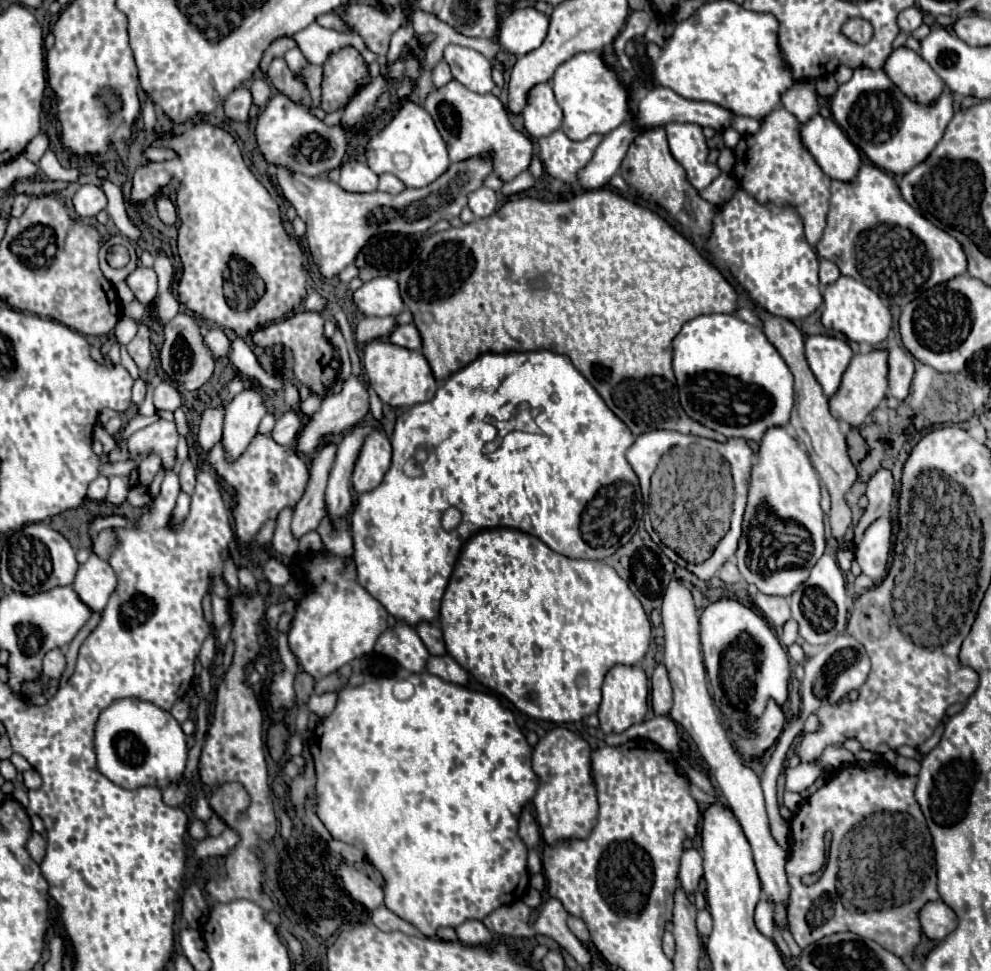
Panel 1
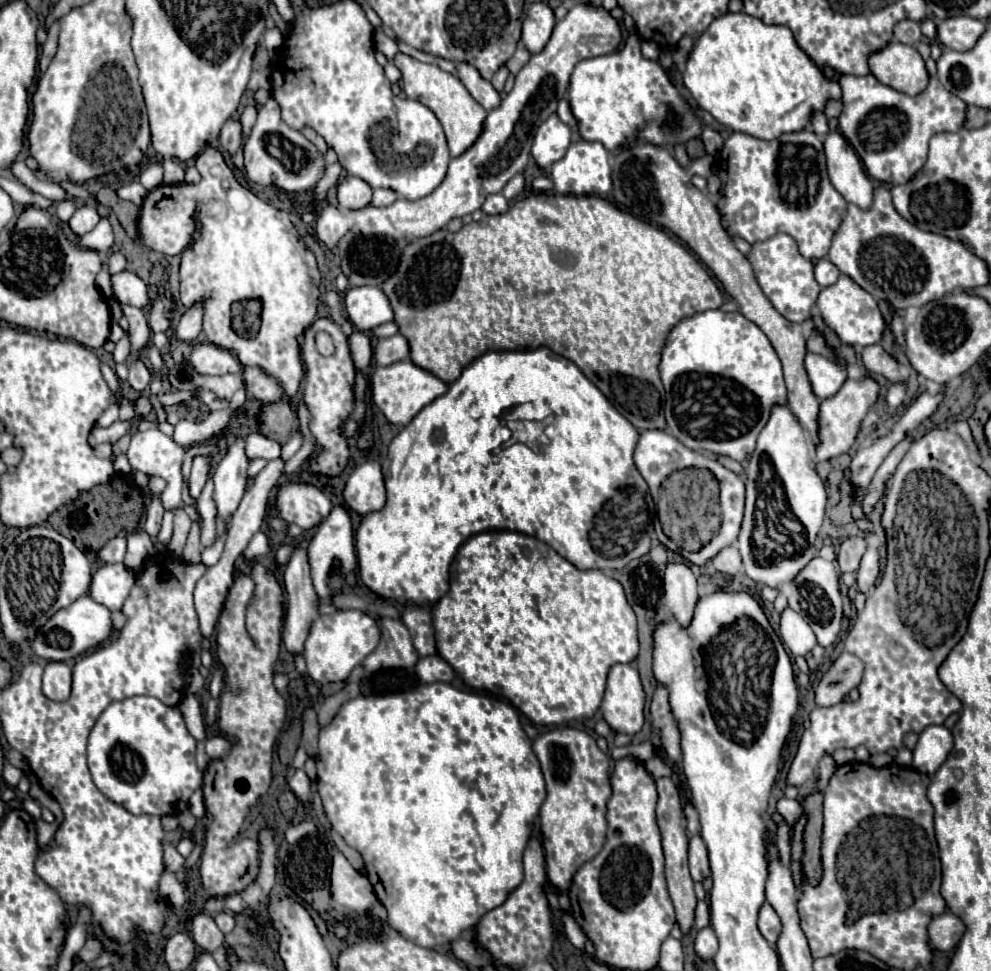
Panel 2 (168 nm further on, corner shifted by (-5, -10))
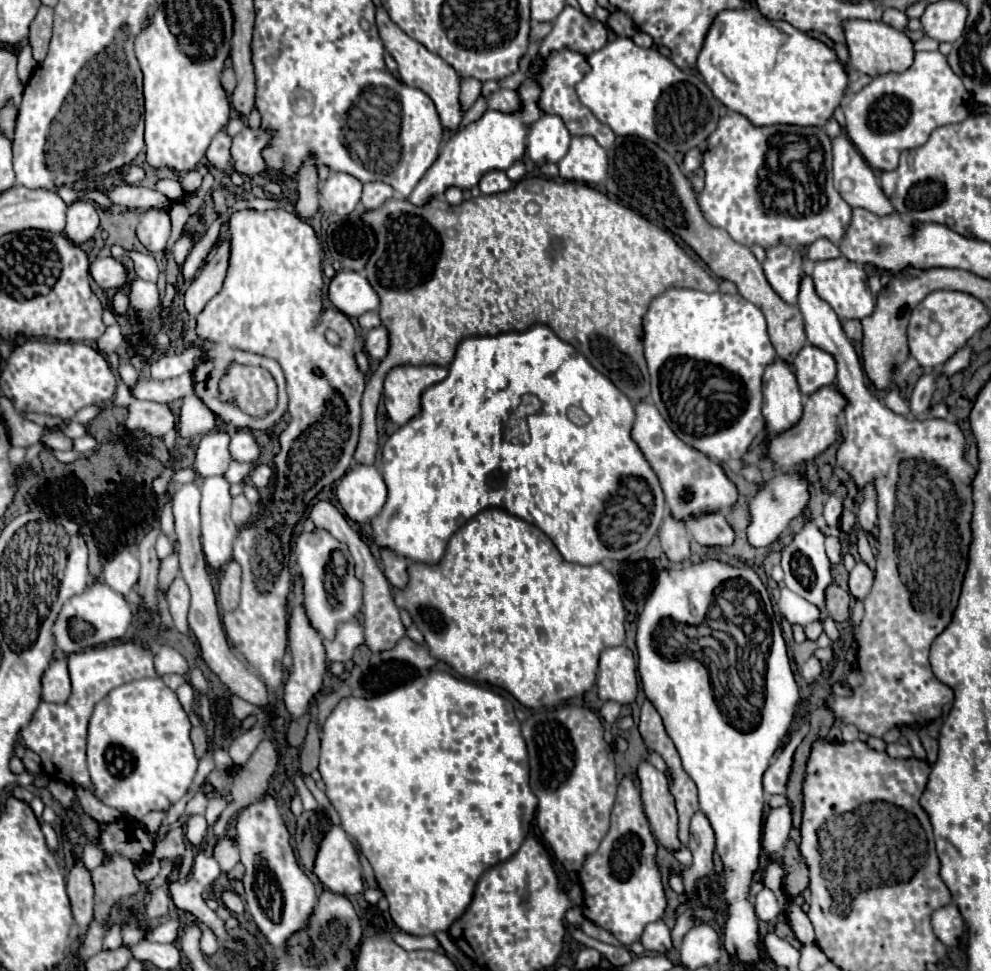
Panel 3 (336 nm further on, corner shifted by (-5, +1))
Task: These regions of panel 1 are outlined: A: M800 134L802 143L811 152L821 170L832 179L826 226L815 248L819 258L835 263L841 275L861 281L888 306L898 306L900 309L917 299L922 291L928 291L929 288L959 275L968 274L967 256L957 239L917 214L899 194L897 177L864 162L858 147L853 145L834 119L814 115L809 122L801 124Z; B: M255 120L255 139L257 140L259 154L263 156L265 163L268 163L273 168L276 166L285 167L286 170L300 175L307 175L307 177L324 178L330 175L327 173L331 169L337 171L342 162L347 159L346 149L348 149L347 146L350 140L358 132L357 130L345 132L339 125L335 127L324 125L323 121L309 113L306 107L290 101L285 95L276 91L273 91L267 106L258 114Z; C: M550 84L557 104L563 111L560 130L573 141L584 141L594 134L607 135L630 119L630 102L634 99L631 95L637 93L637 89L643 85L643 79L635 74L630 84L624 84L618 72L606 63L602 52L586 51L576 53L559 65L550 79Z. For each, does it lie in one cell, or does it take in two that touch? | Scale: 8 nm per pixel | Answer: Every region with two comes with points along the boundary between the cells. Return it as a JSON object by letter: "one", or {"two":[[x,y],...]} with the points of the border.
{"A":{"two":[[863,161],[851,181],[832,180]]},"B":"one","C":"one"}

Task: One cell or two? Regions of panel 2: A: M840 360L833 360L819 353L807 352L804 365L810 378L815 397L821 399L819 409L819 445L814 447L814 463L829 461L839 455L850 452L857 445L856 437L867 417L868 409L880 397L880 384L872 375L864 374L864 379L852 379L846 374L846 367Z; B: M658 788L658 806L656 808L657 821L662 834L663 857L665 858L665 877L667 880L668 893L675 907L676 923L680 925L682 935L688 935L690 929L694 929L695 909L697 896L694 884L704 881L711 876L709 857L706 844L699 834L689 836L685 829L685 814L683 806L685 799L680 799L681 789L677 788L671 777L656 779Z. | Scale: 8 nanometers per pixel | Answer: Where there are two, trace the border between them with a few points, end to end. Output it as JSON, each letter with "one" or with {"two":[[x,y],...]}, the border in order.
{"A":{"two":[[849,376],[834,394],[821,400]]},"B":{"two":[[689,836],[688,872],[694,883]]}}

